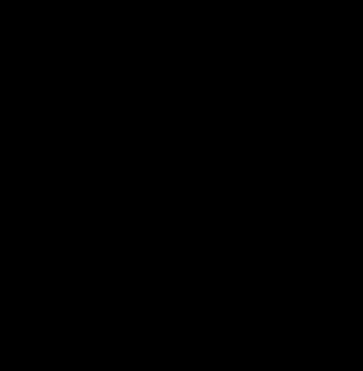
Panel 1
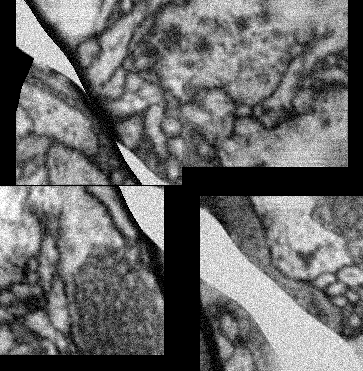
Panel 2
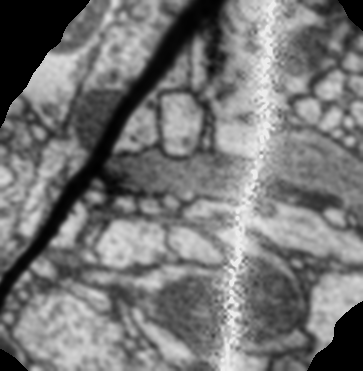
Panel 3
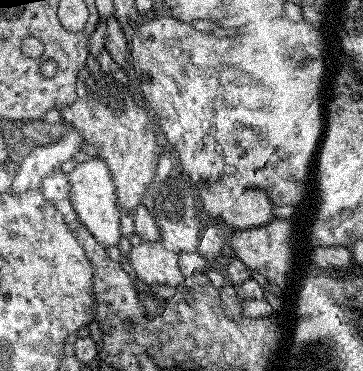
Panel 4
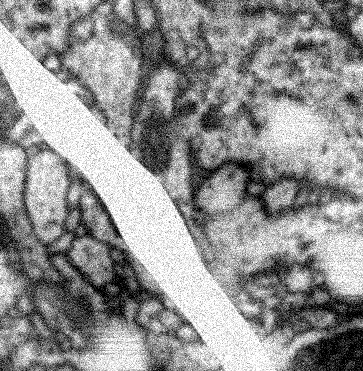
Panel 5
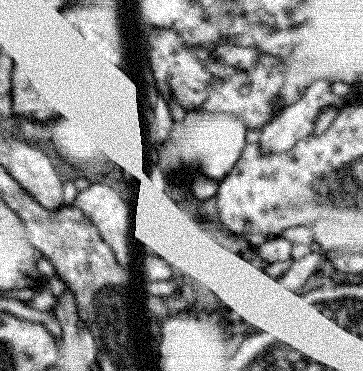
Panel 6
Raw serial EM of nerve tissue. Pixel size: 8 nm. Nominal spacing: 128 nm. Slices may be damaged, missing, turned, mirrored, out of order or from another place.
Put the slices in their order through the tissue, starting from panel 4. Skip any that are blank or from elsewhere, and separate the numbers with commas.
4, 5, 6, 2, 3

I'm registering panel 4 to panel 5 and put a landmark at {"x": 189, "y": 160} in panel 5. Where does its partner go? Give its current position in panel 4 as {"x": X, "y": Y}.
{"x": 202, "y": 198}

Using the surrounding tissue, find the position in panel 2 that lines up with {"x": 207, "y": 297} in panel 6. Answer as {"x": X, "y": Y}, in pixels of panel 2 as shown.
{"x": 246, "y": 336}

